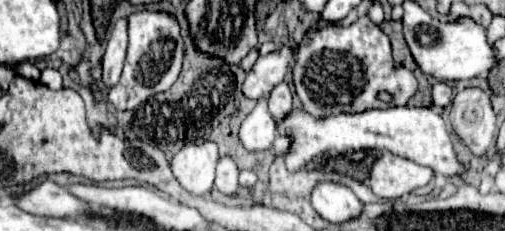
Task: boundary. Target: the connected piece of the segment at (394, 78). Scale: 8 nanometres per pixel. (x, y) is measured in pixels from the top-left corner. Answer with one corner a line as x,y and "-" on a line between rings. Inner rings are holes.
368,16
358,18
354,24
340,28
324,28
320,32
314,32
306,36
296,50
296,64
294,64
294,88
298,98
302,100
302,106
306,112
312,116
330,116
330,114
340,114
340,112
364,112
370,108
388,108
388,106
406,106
408,100
416,94
416,78
410,70
406,70
402,64
396,64
392,58
392,48
390,48
390,38
386,32
382,32
-
380,90
388,90
394,100
390,104
380,102
376,94

